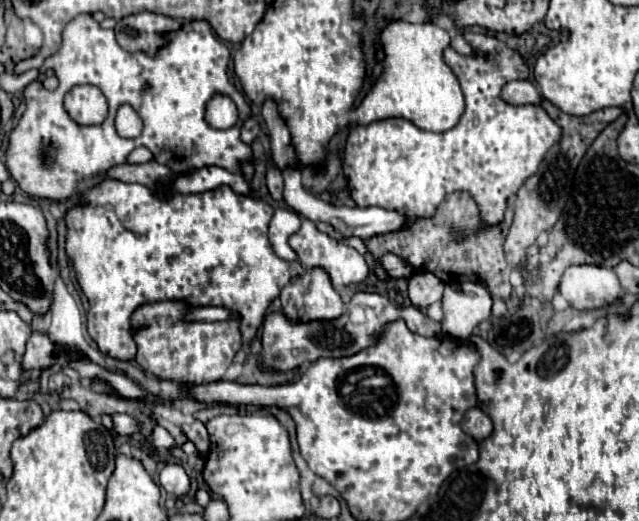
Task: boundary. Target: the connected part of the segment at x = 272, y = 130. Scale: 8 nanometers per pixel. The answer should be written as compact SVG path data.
M265 100L261 114L263 114L263 120L269 130L269 142L271 142L269 156L271 156L273 164L279 166L281 170L285 170L287 166L297 168L297 158L295 158L295 152L291 146L291 134L289 134L287 124L279 118L277 104L273 100Z

